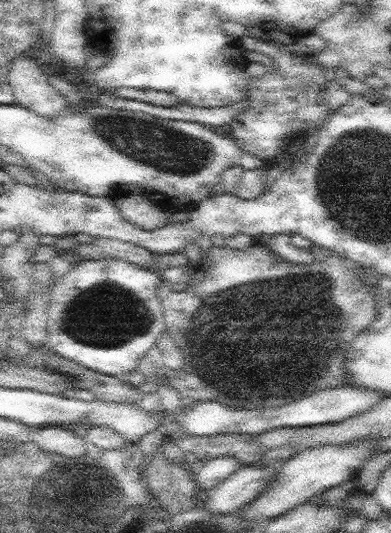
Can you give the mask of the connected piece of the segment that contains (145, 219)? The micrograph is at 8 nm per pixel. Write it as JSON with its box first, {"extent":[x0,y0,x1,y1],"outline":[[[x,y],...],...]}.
{"extent":[113,192,171,231],"outline":[[[119,192],[113,199],[125,220],[137,225],[138,228],[153,231],[167,226],[171,221],[169,212],[143,194]]]}

